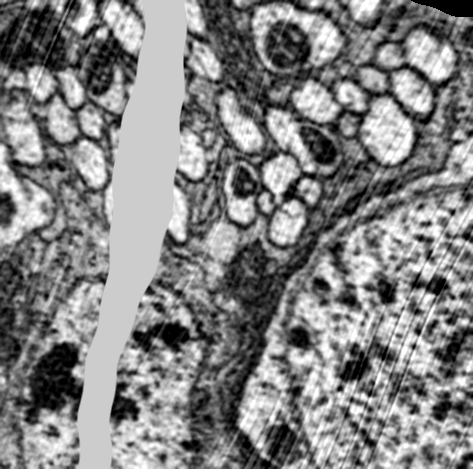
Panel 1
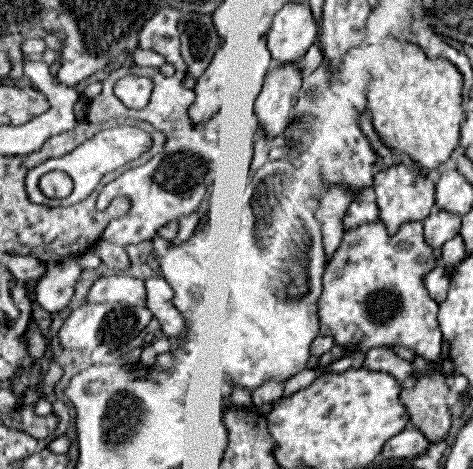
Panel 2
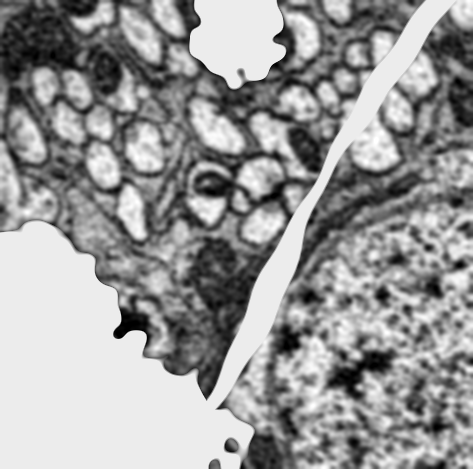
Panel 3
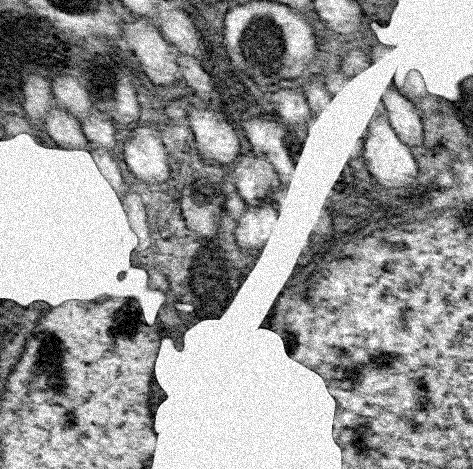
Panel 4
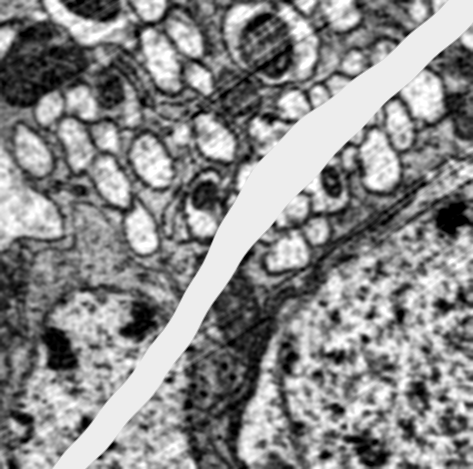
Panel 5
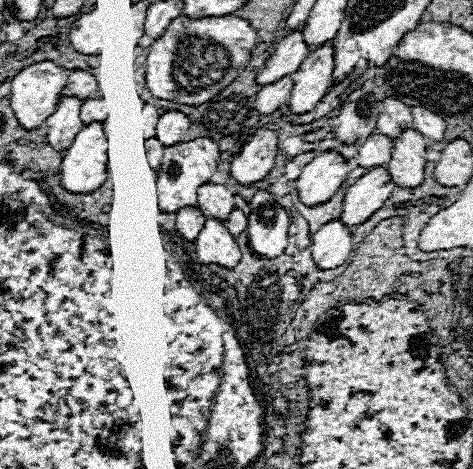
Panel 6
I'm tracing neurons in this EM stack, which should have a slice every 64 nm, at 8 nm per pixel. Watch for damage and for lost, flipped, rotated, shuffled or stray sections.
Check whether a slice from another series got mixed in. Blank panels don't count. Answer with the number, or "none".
2

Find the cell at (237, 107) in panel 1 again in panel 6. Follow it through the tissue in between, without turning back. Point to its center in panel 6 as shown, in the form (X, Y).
(257, 155)

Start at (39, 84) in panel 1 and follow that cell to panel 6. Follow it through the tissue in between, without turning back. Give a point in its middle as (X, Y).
(430, 125)

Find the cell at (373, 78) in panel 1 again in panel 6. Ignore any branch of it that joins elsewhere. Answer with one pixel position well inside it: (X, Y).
(94, 110)

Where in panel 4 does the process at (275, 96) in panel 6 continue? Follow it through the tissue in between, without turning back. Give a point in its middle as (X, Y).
(190, 70)

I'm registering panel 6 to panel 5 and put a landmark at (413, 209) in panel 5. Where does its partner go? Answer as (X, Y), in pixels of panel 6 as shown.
(50, 203)

